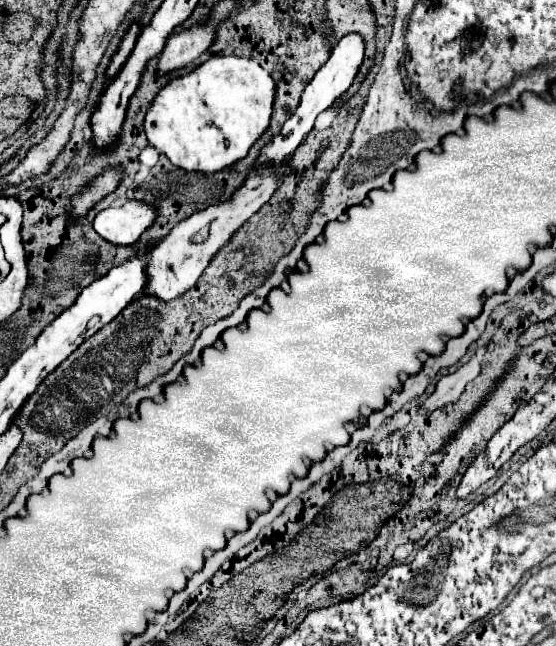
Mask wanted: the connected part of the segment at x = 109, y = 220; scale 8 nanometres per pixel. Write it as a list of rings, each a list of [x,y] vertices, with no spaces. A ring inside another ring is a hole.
[[[129,200],[119,207],[107,208],[95,215],[95,231],[115,245],[131,245],[153,225],[157,213],[151,205]]]

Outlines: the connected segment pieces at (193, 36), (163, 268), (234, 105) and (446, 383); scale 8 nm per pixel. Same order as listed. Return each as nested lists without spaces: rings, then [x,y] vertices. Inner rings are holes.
[[[187,29],[173,33],[167,41],[167,49],[159,55],[159,75],[181,69],[205,53],[213,41],[213,33],[215,29]]]
[[[287,163],[275,165],[275,169],[257,169],[255,173],[249,173],[245,183],[239,189],[235,189],[235,193],[227,201],[211,205],[179,221],[151,253],[151,265],[147,265],[147,289],[143,289],[143,293],[155,293],[159,299],[169,301],[193,287],[205,271],[205,267],[209,265],[209,261],[215,257],[215,253],[221,247],[225,247],[233,233],[251,215],[255,215],[261,209],[261,205],[265,205],[271,199],[271,195],[281,183],[281,177],[285,175],[285,169],[289,169]]]
[[[209,59],[197,65],[191,73],[173,77],[167,85],[159,89],[159,93],[153,97],[147,109],[143,129],[147,141],[159,153],[167,155],[173,165],[185,171],[215,173],[243,159],[251,149],[251,145],[263,135],[263,131],[269,127],[271,121],[273,99],[275,99],[275,83],[271,75],[263,67],[259,67],[259,63],[251,59],[245,59],[245,63],[233,63],[231,59]]]
[[[473,357],[467,365],[459,367],[455,373],[441,377],[439,383],[437,383],[435,393],[423,403],[421,413],[427,415],[427,413],[431,413],[431,411],[435,411],[439,407],[445,407],[447,403],[457,401],[459,395],[463,393],[465,385],[479,375],[479,369],[481,369],[481,361],[479,361],[479,357]]]

